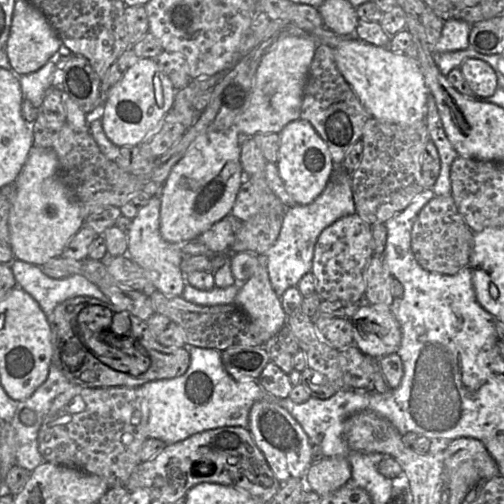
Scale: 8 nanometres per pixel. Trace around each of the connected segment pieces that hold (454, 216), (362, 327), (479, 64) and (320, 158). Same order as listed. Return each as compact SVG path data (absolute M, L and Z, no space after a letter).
M451 194L434 196L420 211L411 233L413 255L427 271L455 275L467 267L473 248L474 232L459 213Z
M362 302L350 321L354 344L363 354L380 359L397 353L402 332L391 308Z
M468 58L461 64L460 71L477 98L490 97L498 88L494 70L482 60Z
M301 118L288 123L279 136L276 165L285 189L297 205L309 205L322 194L335 168L327 144L311 123Z

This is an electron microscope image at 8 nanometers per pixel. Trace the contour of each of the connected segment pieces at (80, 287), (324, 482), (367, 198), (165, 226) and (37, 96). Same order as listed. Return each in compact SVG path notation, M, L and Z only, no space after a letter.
M13 259L10 265L17 285L36 300L48 321L55 307L68 298L89 296L110 302L110 298L82 274L54 279L45 275L40 267L19 259Z
M342 456L324 457L320 462L311 464L304 481L308 489L324 497L341 486L351 478L351 465Z
M370 117L364 125L361 141L363 155L357 169L351 174L351 187L356 213L368 224L385 224L404 210L425 188L421 175L421 159L429 141L426 121L412 125L398 125Z
M235 124L225 131L207 131L190 145L162 187L160 234L170 243L185 244L232 213L237 194L249 178L241 165L241 146Z
M49 60L35 72L16 75L19 79L24 98L27 98L36 108L41 106L46 92L52 87L52 80L57 69L55 62Z

